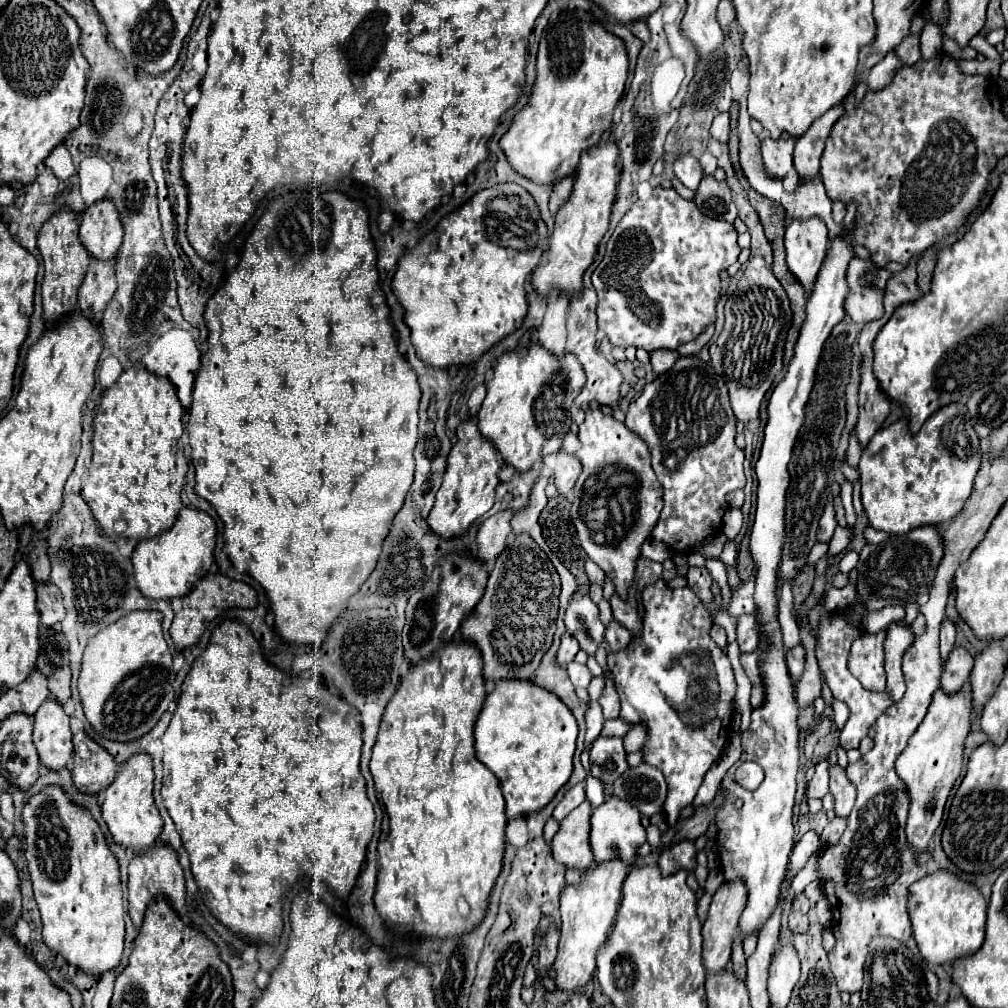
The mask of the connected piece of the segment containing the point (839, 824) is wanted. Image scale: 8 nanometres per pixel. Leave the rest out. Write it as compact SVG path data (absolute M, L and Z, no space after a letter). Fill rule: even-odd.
M834 817L826 827L824 827L824 831L822 831L822 835L820 835L820 841L822 841L822 845L836 845L838 841L840 841L840 835L844 833L844 829L846 829L846 819L844 821L840 821L840 817Z

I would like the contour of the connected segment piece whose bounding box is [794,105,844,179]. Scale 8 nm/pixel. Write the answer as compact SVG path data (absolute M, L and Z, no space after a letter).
M836 105L836 109L828 111L824 117L816 119L808 133L796 141L794 149L794 167L800 179L814 179L820 175L820 157L824 151L824 141L834 125L834 121L844 113L844 105Z

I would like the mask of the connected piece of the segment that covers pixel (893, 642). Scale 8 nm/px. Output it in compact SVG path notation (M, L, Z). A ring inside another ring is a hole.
M892 621L886 627L886 641L884 641L884 665L886 665L886 677L888 687L886 691L898 701L904 695L904 679L902 679L902 655L912 645L914 633L910 627L906 627L902 621Z

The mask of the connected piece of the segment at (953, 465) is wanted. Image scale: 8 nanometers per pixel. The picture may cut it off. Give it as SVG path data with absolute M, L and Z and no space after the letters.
M950 403L938 409L916 435L910 433L906 419L892 423L890 427L878 431L872 437L868 447L862 451L862 459L858 465L862 503L870 525L886 533L904 535L920 525L940 525L954 519L962 511L966 499L972 493L974 477L980 469L980 463L982 463L980 439L972 427L966 405Z

